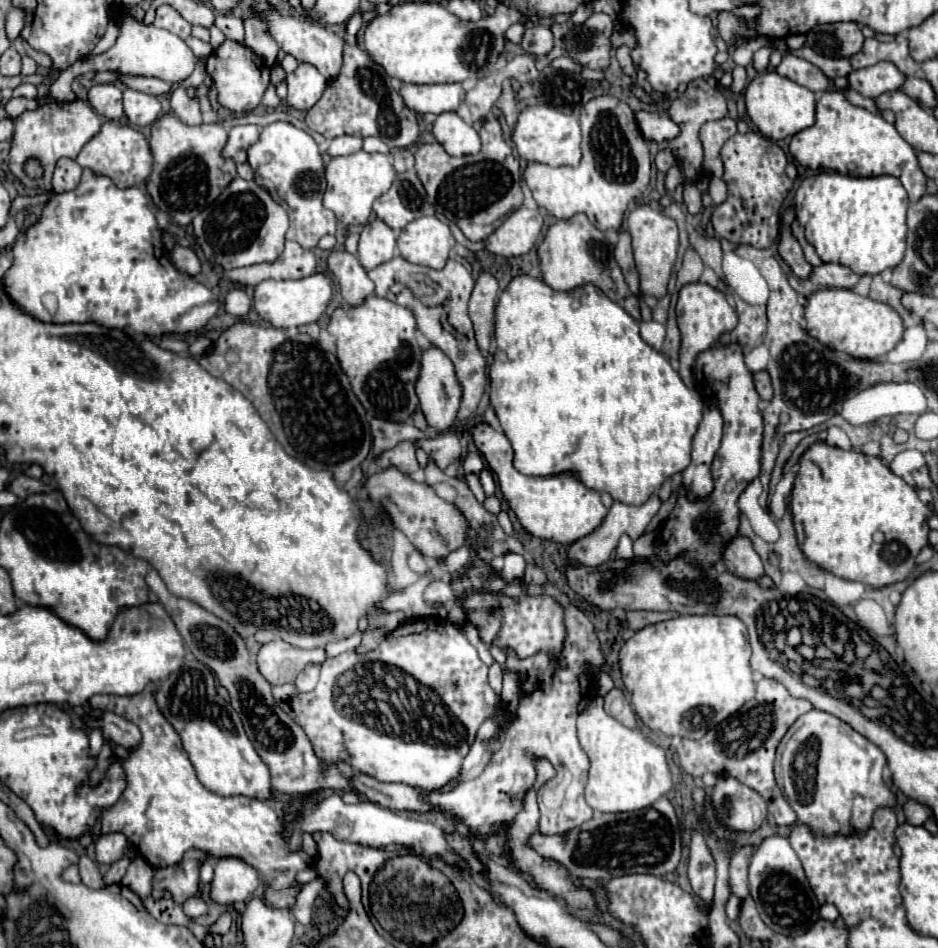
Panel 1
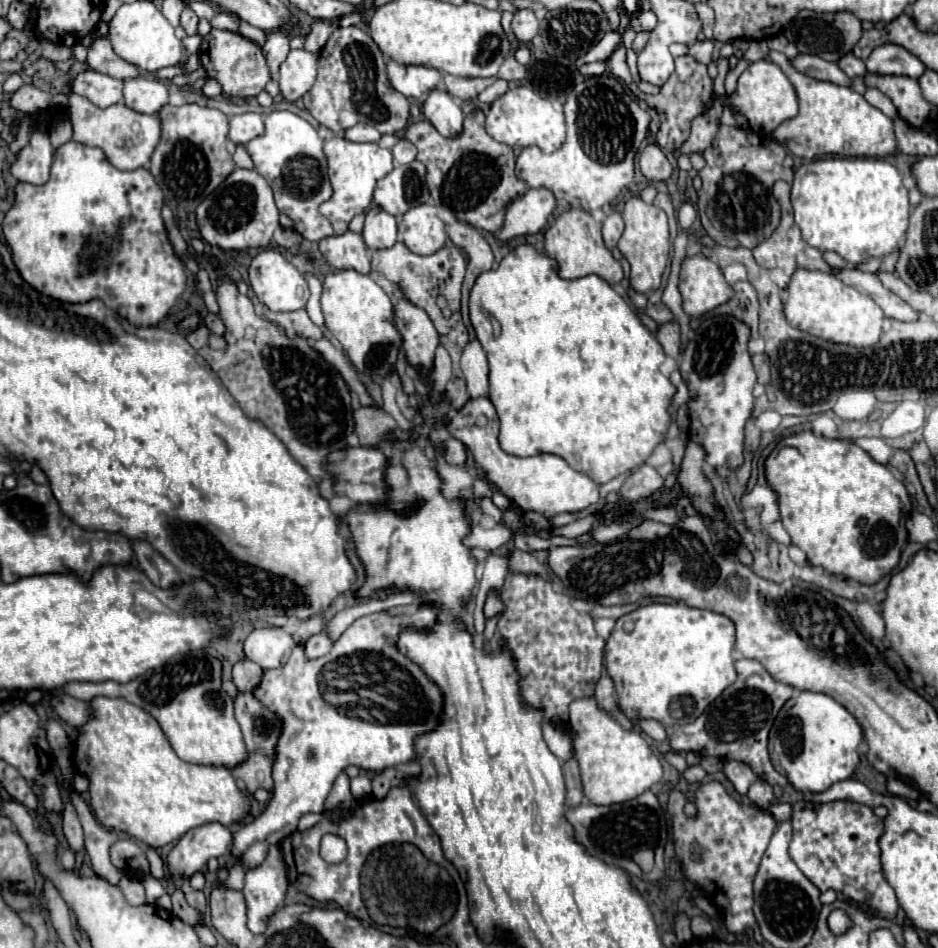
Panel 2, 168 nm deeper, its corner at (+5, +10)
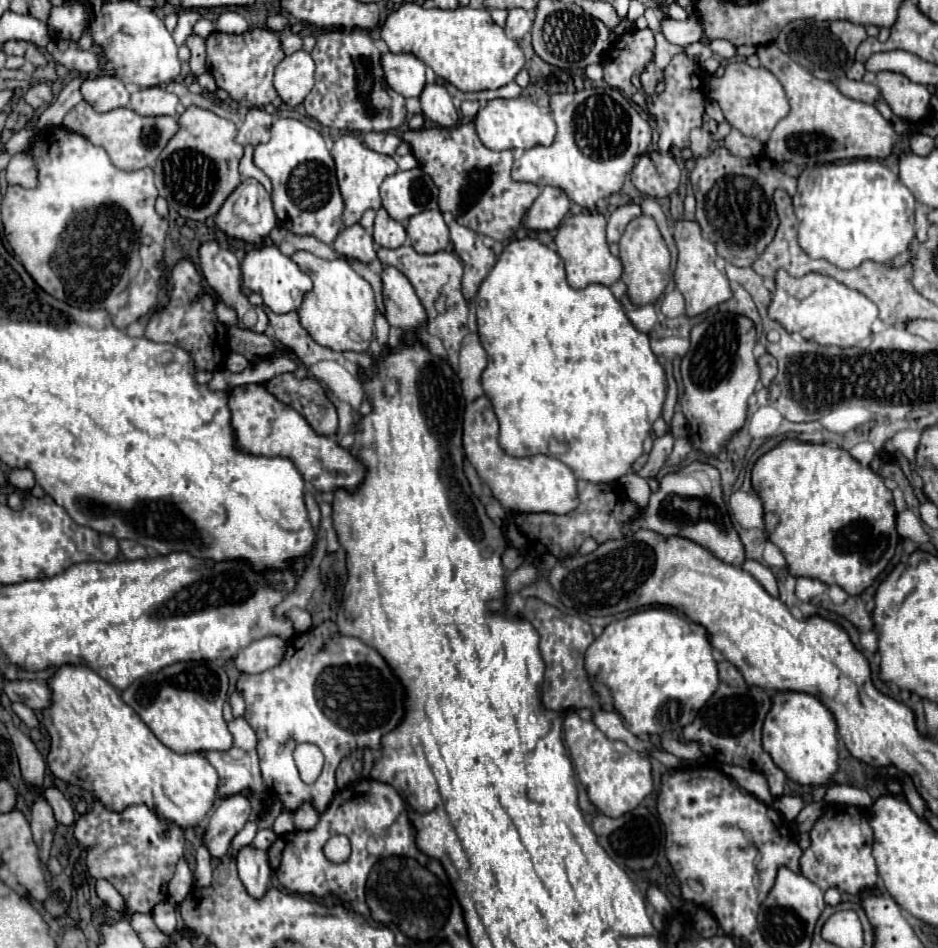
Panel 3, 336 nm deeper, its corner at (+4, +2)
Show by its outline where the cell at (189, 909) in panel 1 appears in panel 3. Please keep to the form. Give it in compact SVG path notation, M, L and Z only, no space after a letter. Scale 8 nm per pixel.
M201 845L199 849L197 849L197 865L195 865L195 885L197 887L205 887L205 885L209 885L211 883L211 853L209 853L209 849L205 847L205 845Z

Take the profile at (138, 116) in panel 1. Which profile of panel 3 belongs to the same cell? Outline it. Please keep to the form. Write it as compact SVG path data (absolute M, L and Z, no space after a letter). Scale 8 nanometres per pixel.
M163 87L137 89L131 93L129 101L129 107L141 115L177 115L177 105L177 95L165 91Z

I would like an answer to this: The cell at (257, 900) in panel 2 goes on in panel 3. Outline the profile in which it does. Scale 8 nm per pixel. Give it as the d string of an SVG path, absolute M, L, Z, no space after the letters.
M245 845L239 849L235 861L237 861L239 879L243 881L249 895L263 897L271 883L271 869L269 869L267 853L251 845Z

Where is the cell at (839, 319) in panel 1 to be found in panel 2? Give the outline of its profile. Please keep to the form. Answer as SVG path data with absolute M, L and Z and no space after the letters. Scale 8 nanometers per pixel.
M796 269L786 291L788 299L784 303L784 313L792 327L798 327L814 337L850 347L876 345L882 335L884 311L872 301L872 297L858 293L856 289L832 277L830 273Z

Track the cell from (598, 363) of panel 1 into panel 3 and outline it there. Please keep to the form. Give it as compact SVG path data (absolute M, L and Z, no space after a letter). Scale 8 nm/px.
M523 237L505 245L489 277L485 277L485 281L479 285L477 299L475 299L475 315L477 315L481 345L487 351L487 367L481 375L481 385L485 395L493 403L499 421L499 445L505 449L505 453L509 453L511 457L529 457L537 453L549 455L549 439L557 439L563 443L563 455L555 455L555 457L561 459L567 467L571 467L571 471L577 477L585 477L587 481L593 483L611 483L621 479L631 469L631 465L641 457L643 441L645 437L649 437L651 425L661 417L661 407L665 401L665 371L661 365L657 365L657 359L649 347L649 337L631 325L621 303L613 297L613 293L605 285L595 285L595 283L587 285L585 289L569 287L561 257L555 251L551 251L547 245L539 243L537 239Z

